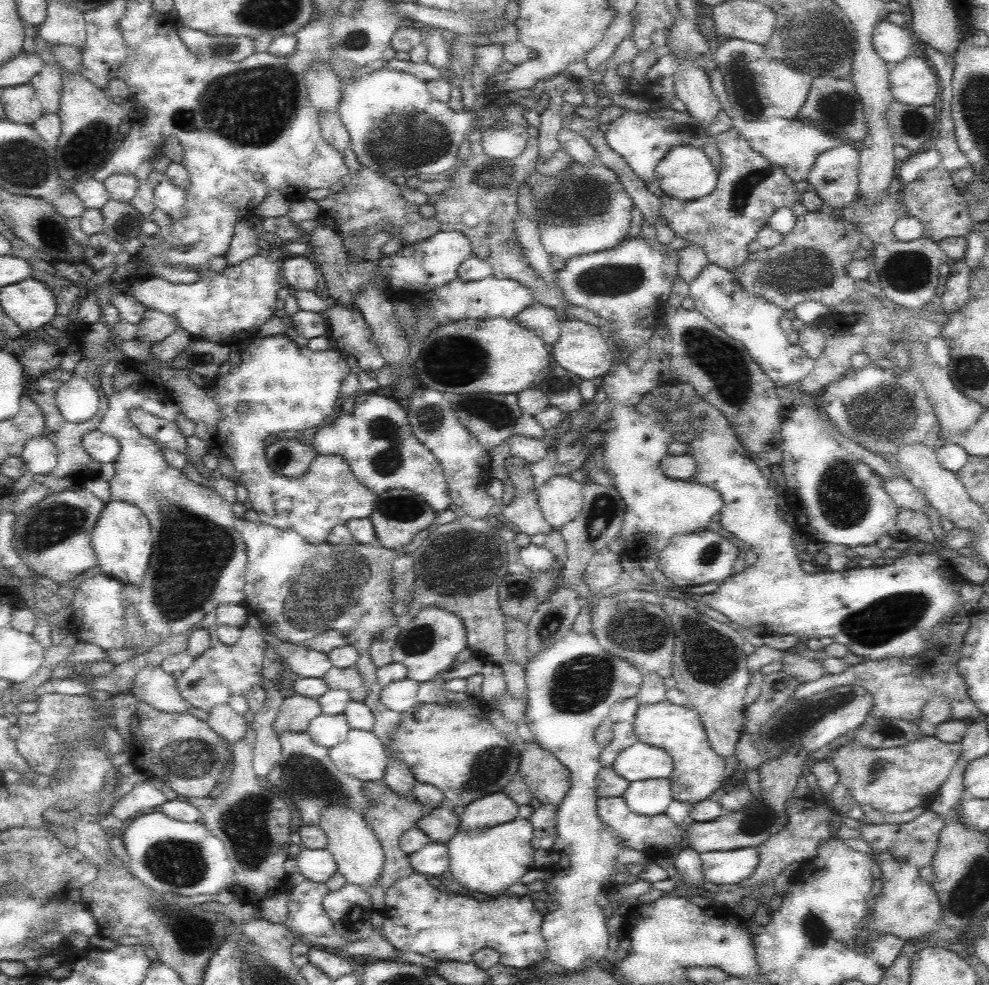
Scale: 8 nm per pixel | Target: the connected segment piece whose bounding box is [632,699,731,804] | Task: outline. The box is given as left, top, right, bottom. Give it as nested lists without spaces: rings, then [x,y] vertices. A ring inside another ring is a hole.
[[[665,699],[642,705],[637,710],[632,723],[639,742],[662,748],[672,757],[674,768],[672,768],[672,774],[668,776],[672,800],[696,804],[696,802],[718,796],[731,762],[712,750],[704,725],[694,709],[690,706],[672,704]]]

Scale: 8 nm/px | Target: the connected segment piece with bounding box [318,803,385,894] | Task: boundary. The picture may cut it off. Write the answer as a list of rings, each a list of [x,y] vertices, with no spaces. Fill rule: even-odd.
[[[332,803],[332,806],[328,805],[322,811],[318,825],[328,837],[327,849],[333,854],[337,872],[346,878],[346,883],[360,885],[369,894],[369,890],[383,871],[385,854],[362,812],[348,805]]]

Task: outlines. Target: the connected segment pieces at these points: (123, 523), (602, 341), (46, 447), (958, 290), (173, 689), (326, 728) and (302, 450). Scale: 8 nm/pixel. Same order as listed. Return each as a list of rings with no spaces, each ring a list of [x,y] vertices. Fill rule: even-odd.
[[[116,500],[108,502],[91,533],[99,572],[134,586],[142,583],[154,548],[150,530],[149,520],[140,508]]]
[[[564,316],[564,320],[560,320],[560,336],[556,342],[550,347],[551,355],[554,356],[556,362],[562,367],[579,376],[584,380],[593,380],[597,376],[604,376],[613,368],[618,360],[618,355],[610,351],[606,332],[584,322],[583,320],[570,320]]]
[[[36,437],[24,444],[21,460],[33,475],[44,475],[54,470],[57,464],[55,444],[46,437]]]
[[[964,258],[950,264],[950,274],[941,296],[942,306],[947,313],[961,309],[968,302],[969,275],[972,272]]]
[[[161,665],[141,668],[127,692],[160,712],[188,712],[189,704],[182,699],[176,679]]]
[[[320,713],[310,720],[306,733],[315,744],[330,749],[344,742],[350,729],[344,713],[334,716]]]
[[[279,438],[265,448],[270,469],[293,483],[309,474],[317,456],[319,455],[313,444],[304,444],[296,439]]]

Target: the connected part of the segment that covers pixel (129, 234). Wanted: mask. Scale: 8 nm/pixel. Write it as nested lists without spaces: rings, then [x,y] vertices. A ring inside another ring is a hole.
[[[108,198],[100,211],[104,217],[102,230],[121,245],[125,240],[138,237],[141,233],[140,228],[144,224],[145,218],[131,203]]]

